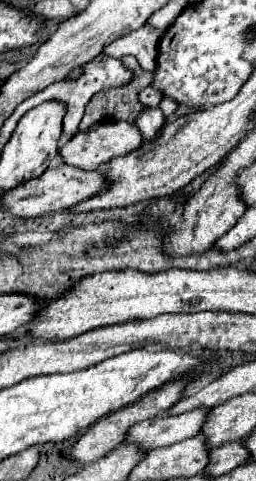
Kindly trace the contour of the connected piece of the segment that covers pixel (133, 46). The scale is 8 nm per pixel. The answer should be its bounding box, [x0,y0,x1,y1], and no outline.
[104,26,162,70]

